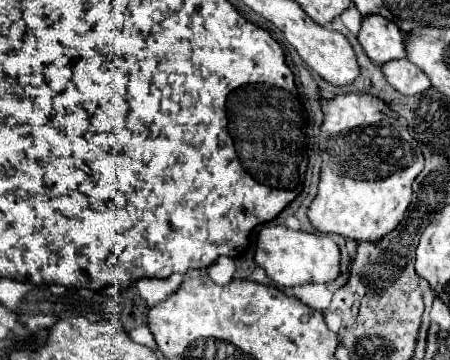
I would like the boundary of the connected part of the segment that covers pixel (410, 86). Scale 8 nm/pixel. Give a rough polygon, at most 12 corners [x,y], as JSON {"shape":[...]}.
{"shape":[[406,58],[380,68],[388,84],[404,96],[430,88],[430,80]]}

